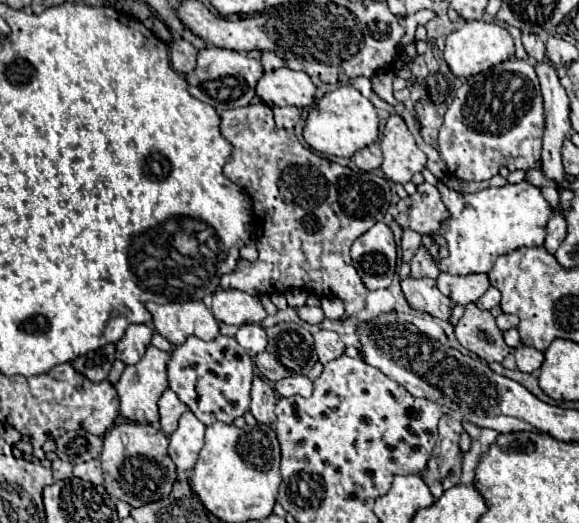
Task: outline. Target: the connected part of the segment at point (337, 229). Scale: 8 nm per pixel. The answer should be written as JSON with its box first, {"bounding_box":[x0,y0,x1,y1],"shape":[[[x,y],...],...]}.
{"bounding_box":[221,102,389,318],"shape":[[[259,102],[255,106],[243,106],[225,110],[221,114],[221,134],[233,146],[229,162],[223,166],[223,174],[245,188],[253,200],[255,214],[255,246],[259,258],[255,262],[239,260],[235,270],[221,276],[221,288],[237,288],[253,296],[285,292],[291,288],[303,288],[317,296],[335,296],[345,304],[345,318],[359,314],[365,308],[367,288],[351,264],[349,248],[355,238],[359,238],[375,222],[383,220],[389,208],[389,184],[377,172],[353,170],[339,166],[325,156],[315,154],[303,146],[291,130],[279,130],[273,124],[273,112],[267,104]]]}

